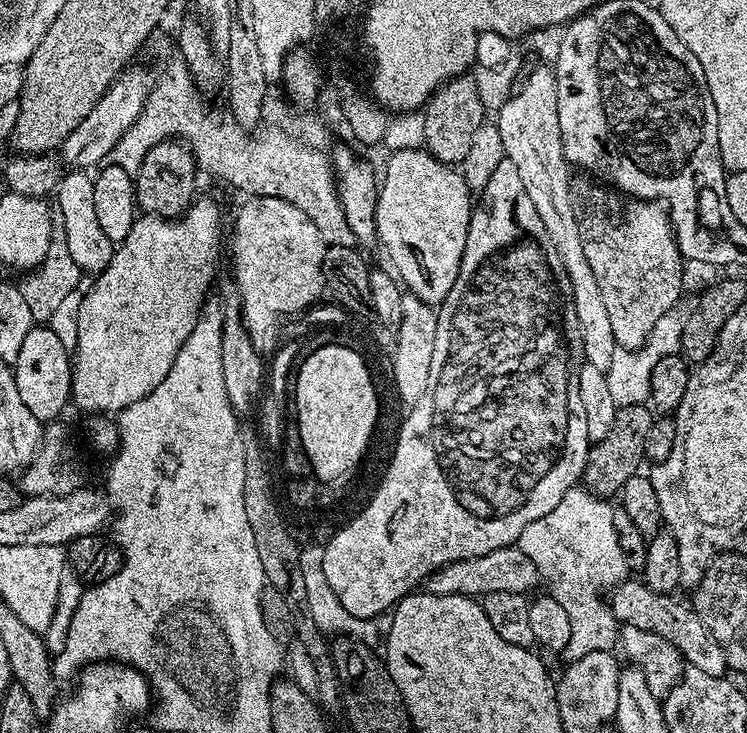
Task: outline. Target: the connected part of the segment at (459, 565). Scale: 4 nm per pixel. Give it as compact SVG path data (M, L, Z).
M519 546L490 550L490 554L482 554L478 558L466 558L458 562L450 562L442 566L434 574L430 574L424 581L423 591L439 596L471 596L483 598L486 594L498 590L510 590L510 594L531 593L531 588L536 583L541 583L542 577L539 570L522 554Z

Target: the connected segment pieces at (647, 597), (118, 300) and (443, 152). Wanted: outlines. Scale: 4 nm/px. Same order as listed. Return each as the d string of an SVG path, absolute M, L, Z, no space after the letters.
M629 578L611 589L610 607L621 625L638 626L638 630L650 630L666 638L666 642L680 651L687 667L697 668L702 670L702 674L711 676L724 676L729 671L724 651L718 642L714 642L706 626L702 626L698 614L687 603L679 604L672 596L654 594L639 579Z
M197 199L192 207L184 213L182 218L169 218L166 216L141 215L132 221L130 234L115 245L110 262L95 277L93 286L81 298L78 309L78 340L72 358L72 398L71 403L77 404L84 414L118 414L126 406L146 398L170 374L170 366L174 366L174 358L178 358L178 350L182 350L182 342L190 338L194 326L198 322L200 313L209 299L208 287L216 276L216 263L220 260L220 208L212 200Z
M471 75L455 76L453 80L446 80L432 93L427 104L422 109L424 127L422 135L423 147L438 162L459 166L470 151L470 145L478 126L486 123L486 113L482 100L478 98L478 88Z

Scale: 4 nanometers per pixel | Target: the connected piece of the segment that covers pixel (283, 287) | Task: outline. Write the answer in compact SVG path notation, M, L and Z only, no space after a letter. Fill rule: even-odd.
M249 196L245 204L236 212L236 225L232 228L232 252L236 255L235 291L243 304L243 318L250 326L252 339L264 340L267 335L267 320L277 312L300 308L308 300L316 300L325 295L322 258L326 247L318 226L298 206L290 206L278 198L269 196Z

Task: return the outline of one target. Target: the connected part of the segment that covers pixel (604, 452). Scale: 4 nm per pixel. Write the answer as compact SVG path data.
M647 403L617 408L613 428L606 434L606 438L589 447L588 461L582 477L583 487L587 488L592 495L601 498L612 498L619 494L625 482L641 471L640 460L645 459L643 443L646 430L653 419L653 409Z

